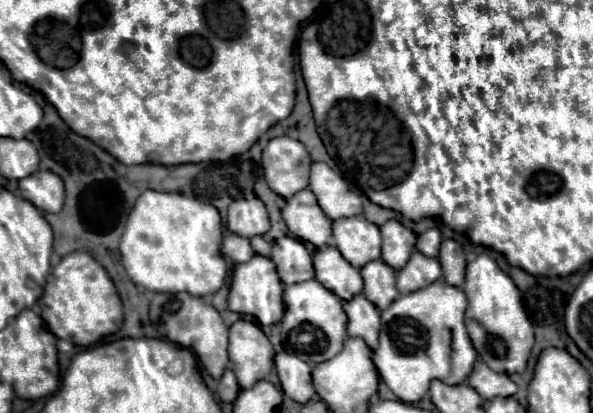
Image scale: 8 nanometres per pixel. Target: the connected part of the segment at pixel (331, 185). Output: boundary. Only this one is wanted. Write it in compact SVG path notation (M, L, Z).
M327 163L311 165L311 191L319 199L319 207L329 219L363 215L361 197L349 189L345 179L337 175Z

